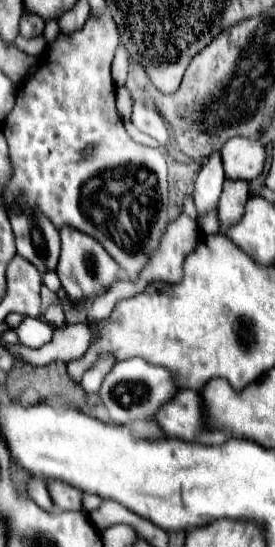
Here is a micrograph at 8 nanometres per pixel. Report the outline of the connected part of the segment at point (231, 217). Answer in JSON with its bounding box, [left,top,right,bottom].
[217,180,249,232]

